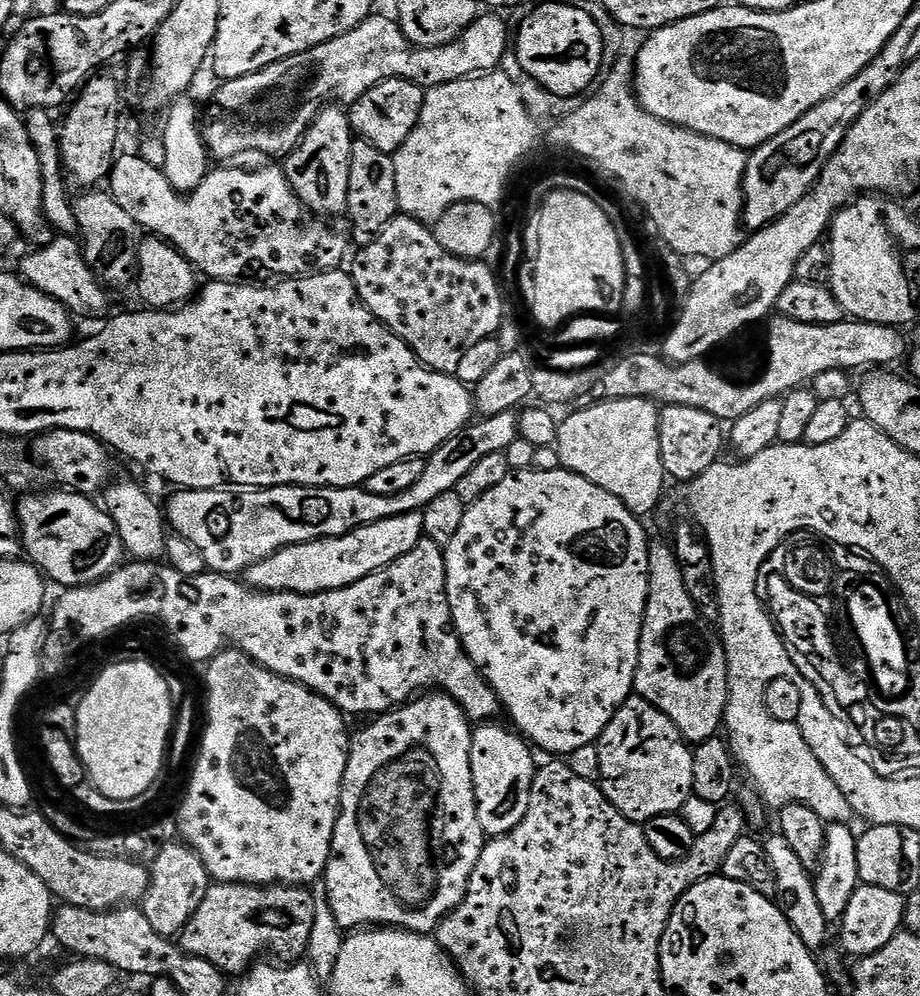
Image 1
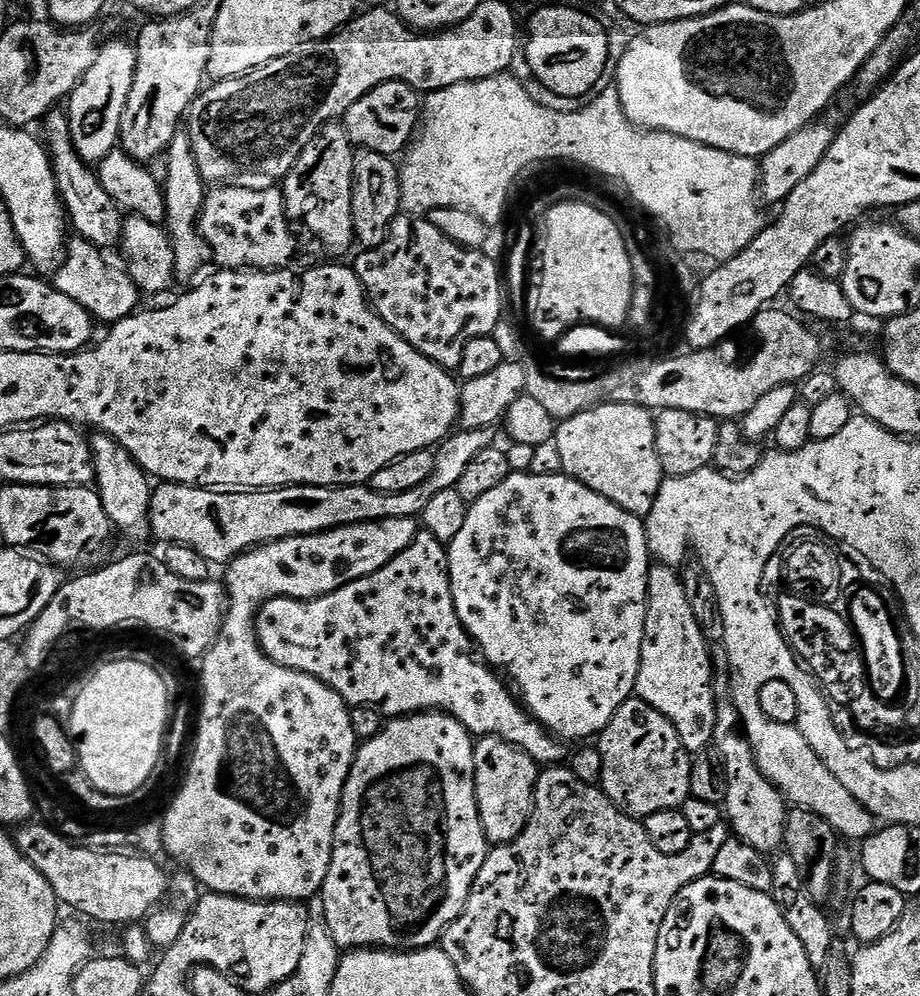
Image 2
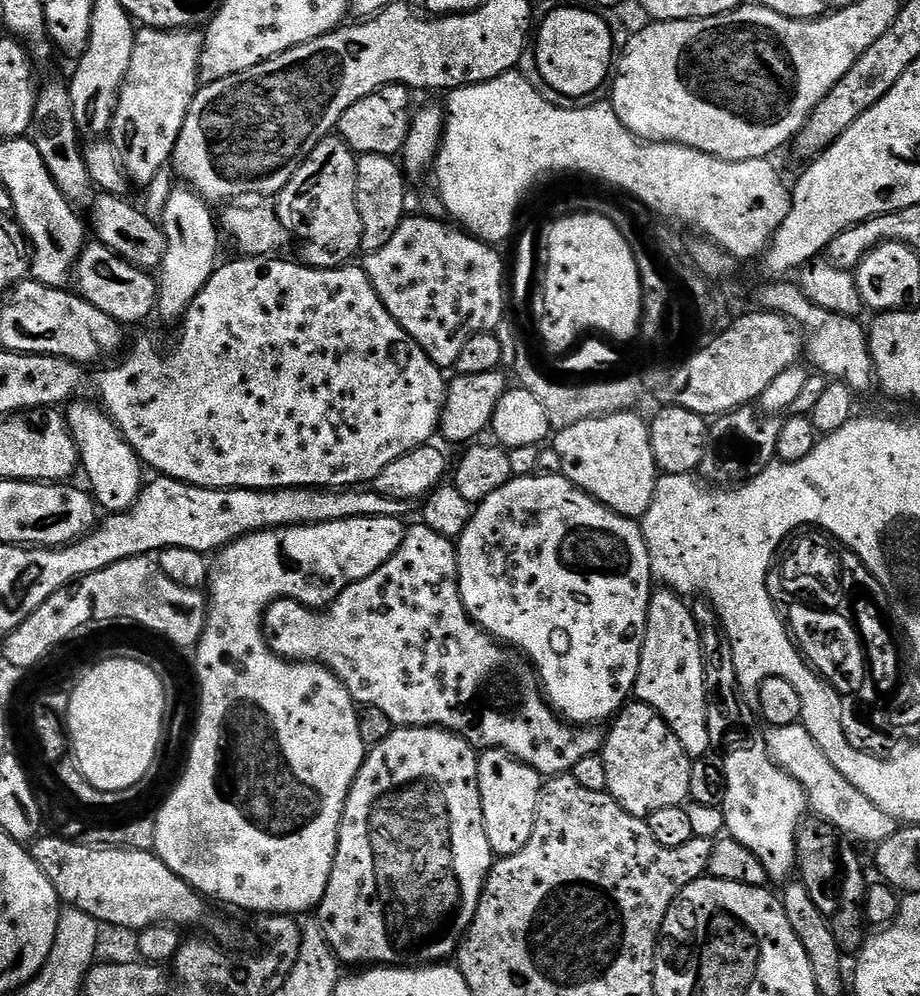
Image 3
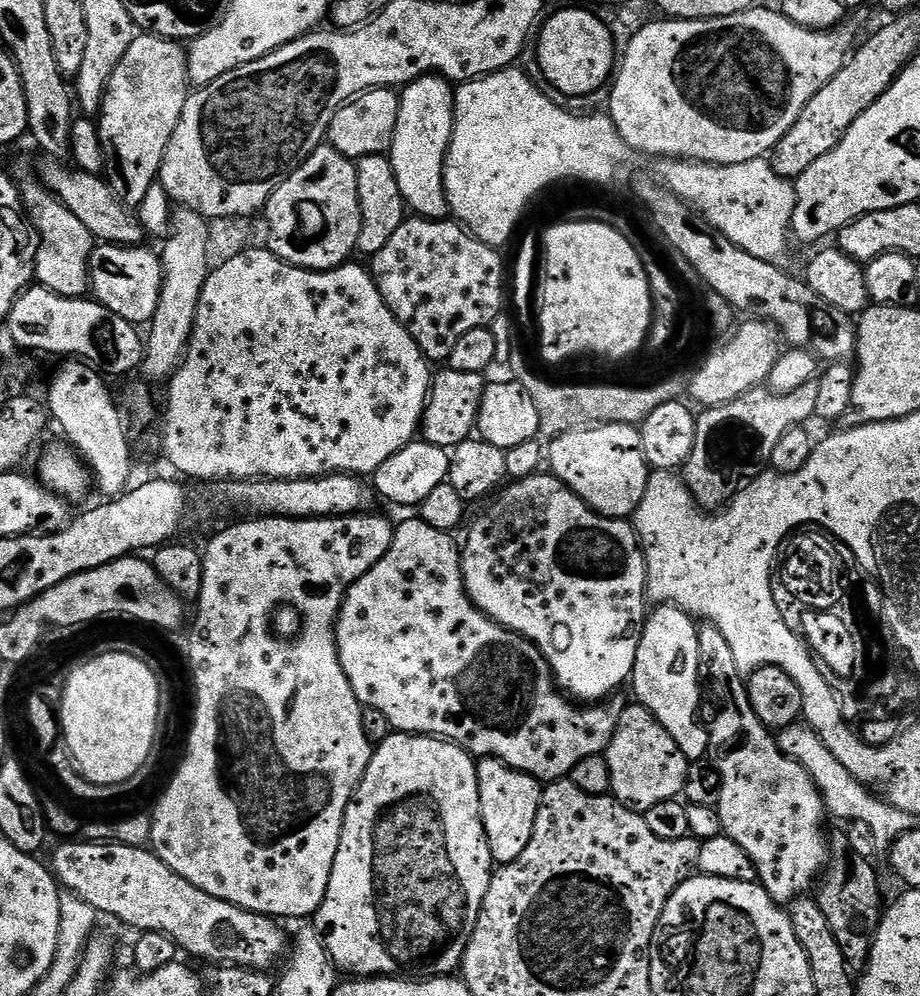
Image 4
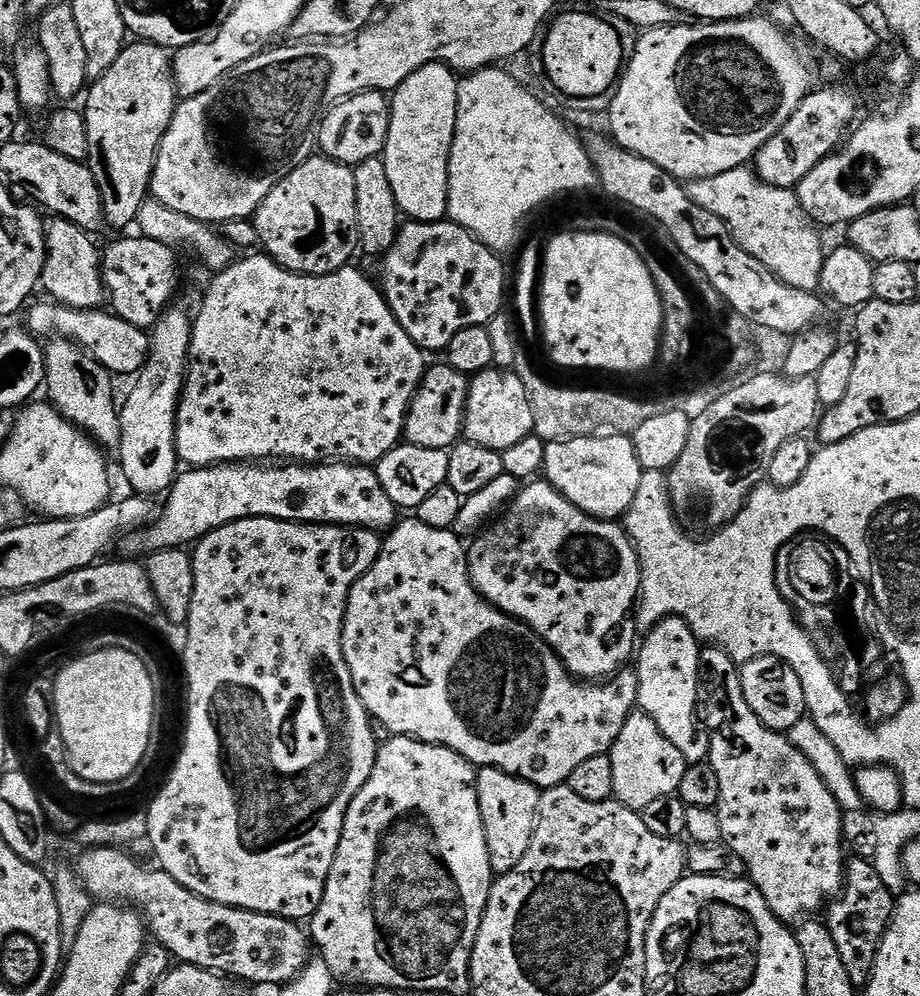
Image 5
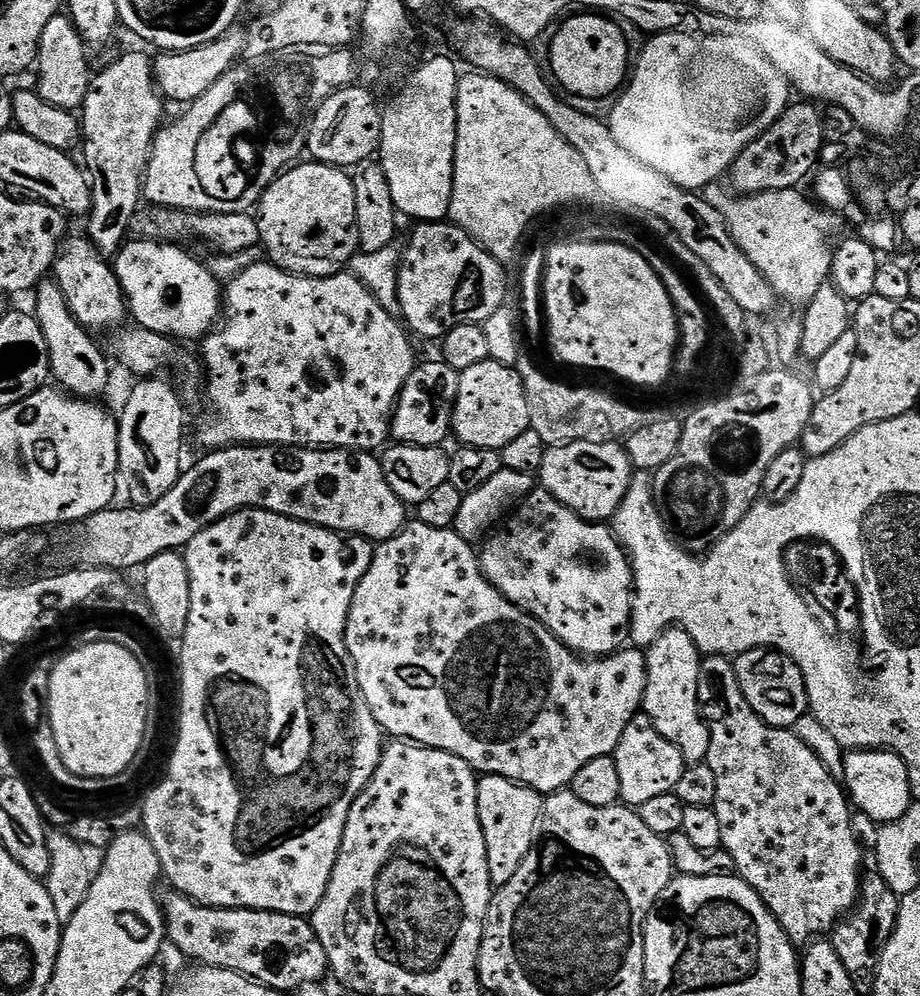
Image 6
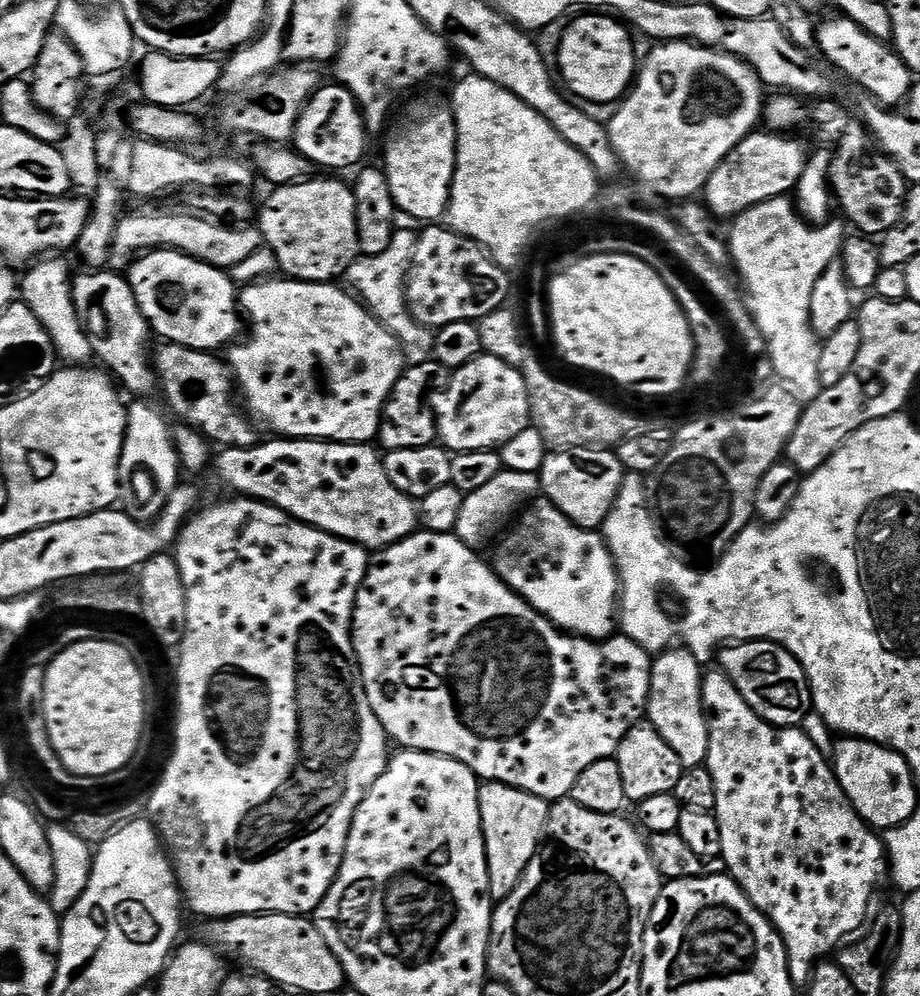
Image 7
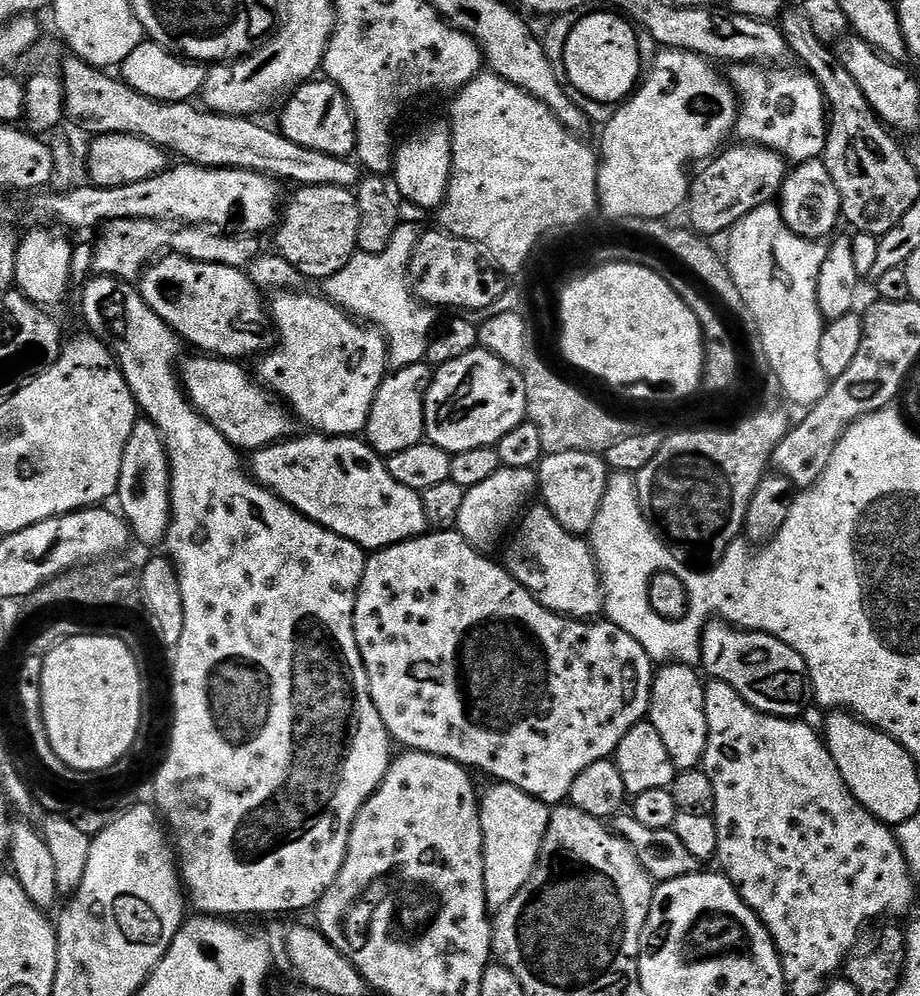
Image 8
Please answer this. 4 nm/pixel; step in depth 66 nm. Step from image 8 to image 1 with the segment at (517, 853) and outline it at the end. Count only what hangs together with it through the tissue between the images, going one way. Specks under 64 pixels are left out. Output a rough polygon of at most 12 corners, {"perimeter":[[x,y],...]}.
{"perimeter":[[480,722],[470,750],[485,837],[526,818],[538,760],[511,727]]}

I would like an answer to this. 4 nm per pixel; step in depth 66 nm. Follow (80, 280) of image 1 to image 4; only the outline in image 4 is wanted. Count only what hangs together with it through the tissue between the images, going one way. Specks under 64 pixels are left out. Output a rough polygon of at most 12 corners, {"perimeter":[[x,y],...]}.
{"perimeter":[[97,243],[91,295],[137,326],[158,310],[164,266],[145,246]]}

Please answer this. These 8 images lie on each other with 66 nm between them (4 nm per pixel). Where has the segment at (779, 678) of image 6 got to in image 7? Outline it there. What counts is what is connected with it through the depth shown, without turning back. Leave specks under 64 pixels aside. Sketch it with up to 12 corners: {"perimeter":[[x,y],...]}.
{"perimeter":[[769,640],[719,649],[719,671],[775,728],[803,725],[812,686]]}

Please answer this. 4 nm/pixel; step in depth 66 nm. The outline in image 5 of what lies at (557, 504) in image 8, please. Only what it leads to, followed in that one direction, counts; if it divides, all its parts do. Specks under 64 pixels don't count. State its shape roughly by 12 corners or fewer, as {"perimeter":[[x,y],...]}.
{"perimeter":[[631,436],[546,443],[543,479],[599,520],[628,513]]}

